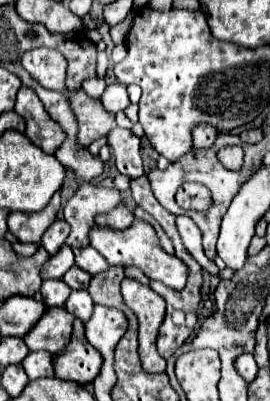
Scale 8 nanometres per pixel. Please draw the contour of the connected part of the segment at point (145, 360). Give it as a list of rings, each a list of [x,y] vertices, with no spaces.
[[[128,277],[122,283],[122,297],[124,303],[138,317],[138,343],[140,343],[138,353],[142,367],[148,373],[164,373],[166,361],[156,351],[156,335],[164,321],[164,309],[166,309],[164,299],[150,287]]]

